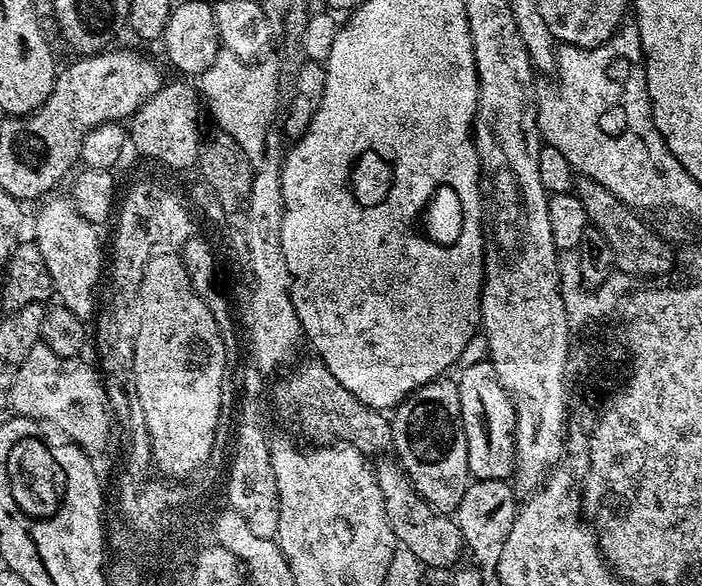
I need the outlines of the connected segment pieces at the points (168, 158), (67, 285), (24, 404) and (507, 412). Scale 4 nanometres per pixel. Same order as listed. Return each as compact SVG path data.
M165 83L157 92L150 97L140 108L139 112L130 120L130 144L137 148L148 160L157 160L168 168L192 168L197 167L200 159L200 146L202 143L202 132L200 136L200 108L202 112L202 100L197 89L188 84Z
M49 199L36 216L34 243L46 258L55 295L59 303L73 312L79 320L87 321L96 308L96 287L100 284L100 271L104 268L104 252L100 249L100 232L97 225L82 218L71 199Z
M43 342L36 344L26 356L26 362L22 362L22 370L18 370L18 378L10 393L10 405L15 415L47 422L82 451L97 454L107 446L108 435L112 436L114 432L114 423L108 410L105 381L99 375L96 377L95 370L82 361L80 358L62 358Z
M484 358L470 365L458 377L457 390L471 475L477 480L507 481L516 462L516 411L502 382L498 382L498 374L494 374L494 366Z

